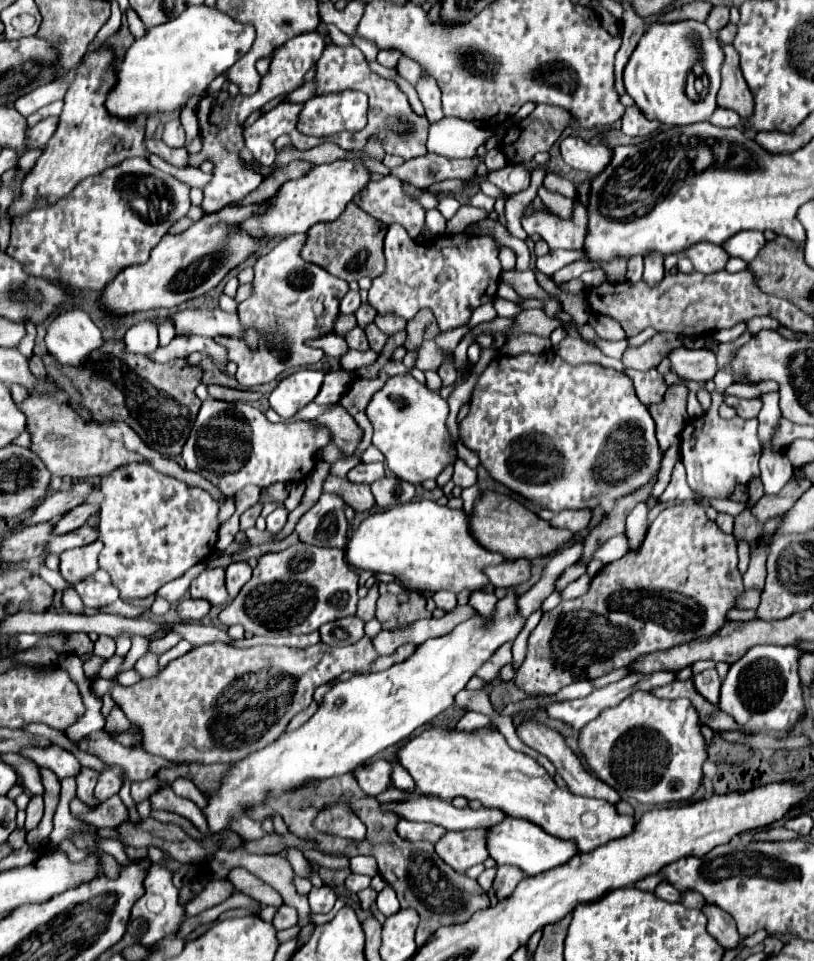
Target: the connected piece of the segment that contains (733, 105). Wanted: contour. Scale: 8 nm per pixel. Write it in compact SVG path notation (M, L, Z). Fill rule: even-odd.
M721 44L725 60L721 66L721 88L717 94L717 104L729 110L735 110L741 118L751 116L753 96L747 90L747 84L739 72L739 54L731 44Z

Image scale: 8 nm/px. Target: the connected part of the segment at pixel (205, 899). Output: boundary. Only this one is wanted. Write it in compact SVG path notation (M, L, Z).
M227 878L211 880L211 882L205 884L205 888L203 888L201 894L193 896L187 902L185 912L187 912L187 916L195 916L195 914L199 914L199 912L203 912L207 908L213 908L213 906L225 902L233 892L235 892L235 888L233 888L233 884Z

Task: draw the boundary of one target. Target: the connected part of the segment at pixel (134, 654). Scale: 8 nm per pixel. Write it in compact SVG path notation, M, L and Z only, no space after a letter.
M129 634L129 638L131 638L132 646L130 651L126 654L124 663L119 668L117 674L113 678L113 680L117 680L117 675L123 671L132 669L141 656L143 656L148 650L150 642L142 636Z

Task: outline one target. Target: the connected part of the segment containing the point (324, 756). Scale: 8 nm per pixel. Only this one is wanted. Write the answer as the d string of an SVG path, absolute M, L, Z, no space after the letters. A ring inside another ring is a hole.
M507 588L507 596L497 602L489 620L475 614L449 634L429 638L419 644L405 662L393 664L383 672L351 676L347 682L335 684L309 722L295 732L283 734L271 746L263 748L263 752L255 752L255 756L247 756L247 760L237 762L225 774L223 786L211 794L209 804L203 810L211 832L227 828L229 820L241 816L247 804L263 804L265 794L281 796L305 782L355 770L377 752L409 738L415 728L431 722L435 716L453 706L455 694L465 688L479 666L499 646L515 640L523 630L525 618L519 614L517 598L519 596L513 588ZM337 698L343 698L345 702L335 706Z

